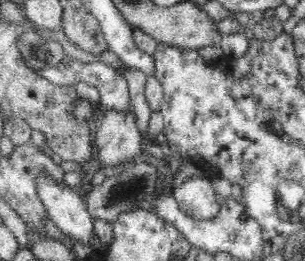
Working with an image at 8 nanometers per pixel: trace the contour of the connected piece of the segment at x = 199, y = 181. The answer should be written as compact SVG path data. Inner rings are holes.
M188 178L170 193L178 201L182 213L192 219L216 219L220 213L218 194L208 178Z

